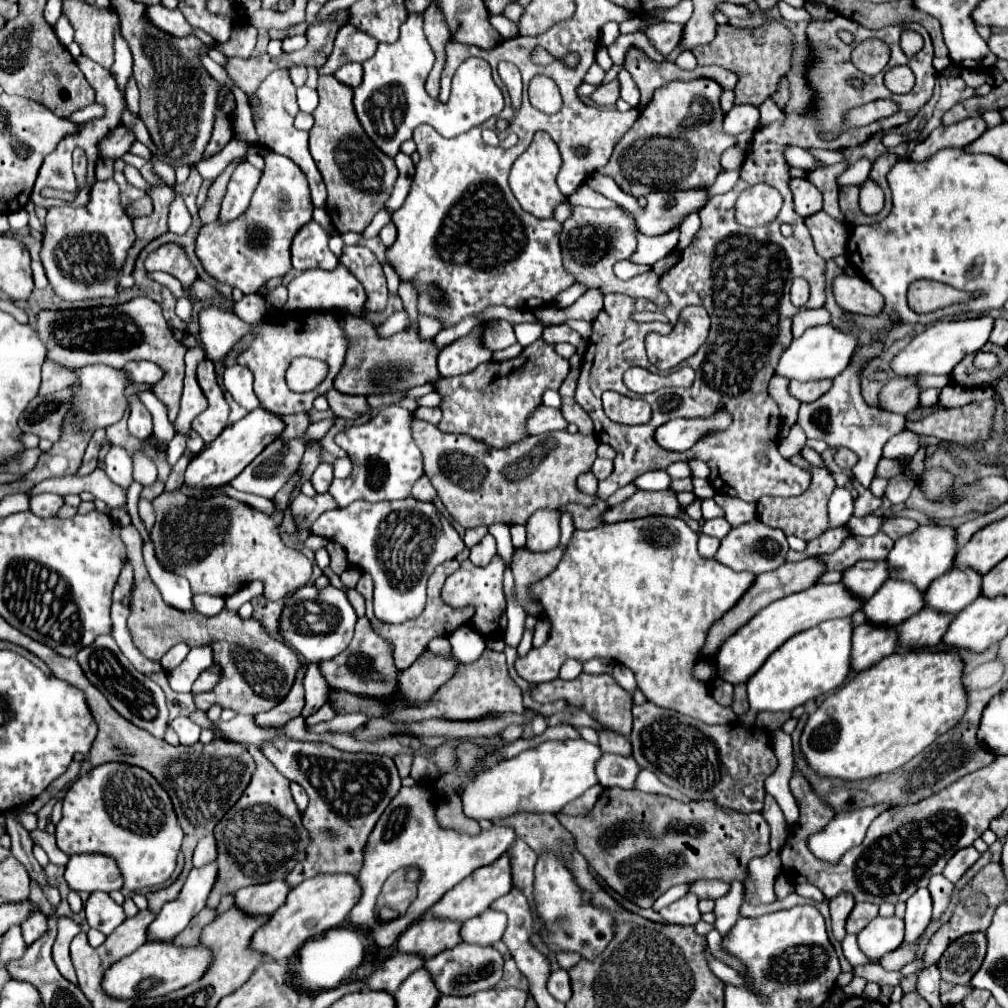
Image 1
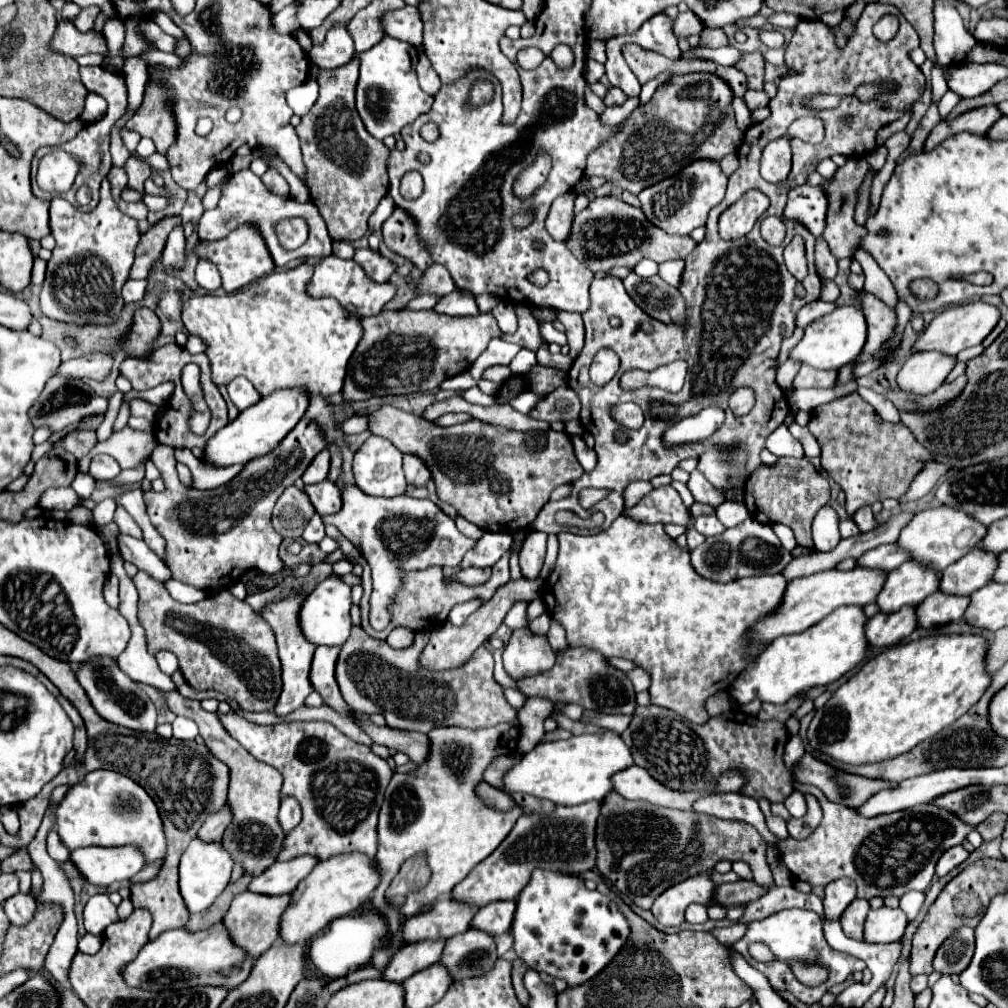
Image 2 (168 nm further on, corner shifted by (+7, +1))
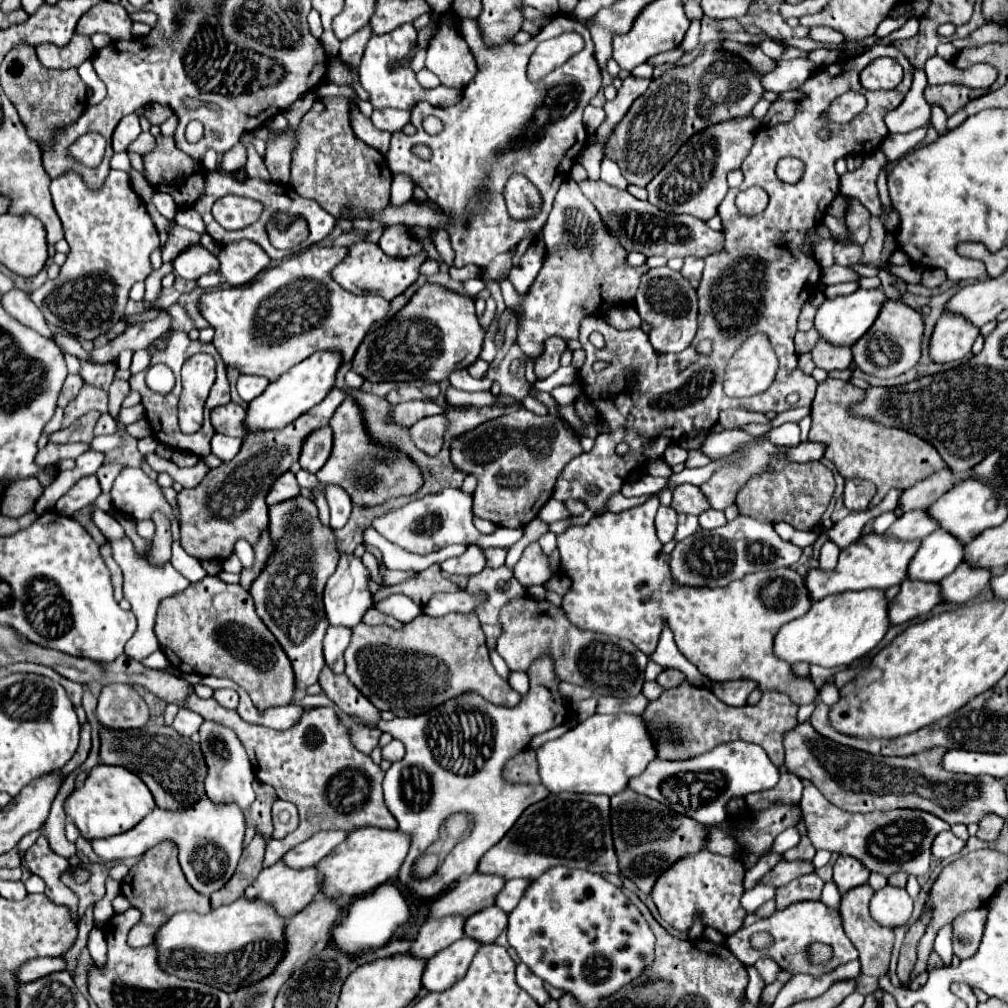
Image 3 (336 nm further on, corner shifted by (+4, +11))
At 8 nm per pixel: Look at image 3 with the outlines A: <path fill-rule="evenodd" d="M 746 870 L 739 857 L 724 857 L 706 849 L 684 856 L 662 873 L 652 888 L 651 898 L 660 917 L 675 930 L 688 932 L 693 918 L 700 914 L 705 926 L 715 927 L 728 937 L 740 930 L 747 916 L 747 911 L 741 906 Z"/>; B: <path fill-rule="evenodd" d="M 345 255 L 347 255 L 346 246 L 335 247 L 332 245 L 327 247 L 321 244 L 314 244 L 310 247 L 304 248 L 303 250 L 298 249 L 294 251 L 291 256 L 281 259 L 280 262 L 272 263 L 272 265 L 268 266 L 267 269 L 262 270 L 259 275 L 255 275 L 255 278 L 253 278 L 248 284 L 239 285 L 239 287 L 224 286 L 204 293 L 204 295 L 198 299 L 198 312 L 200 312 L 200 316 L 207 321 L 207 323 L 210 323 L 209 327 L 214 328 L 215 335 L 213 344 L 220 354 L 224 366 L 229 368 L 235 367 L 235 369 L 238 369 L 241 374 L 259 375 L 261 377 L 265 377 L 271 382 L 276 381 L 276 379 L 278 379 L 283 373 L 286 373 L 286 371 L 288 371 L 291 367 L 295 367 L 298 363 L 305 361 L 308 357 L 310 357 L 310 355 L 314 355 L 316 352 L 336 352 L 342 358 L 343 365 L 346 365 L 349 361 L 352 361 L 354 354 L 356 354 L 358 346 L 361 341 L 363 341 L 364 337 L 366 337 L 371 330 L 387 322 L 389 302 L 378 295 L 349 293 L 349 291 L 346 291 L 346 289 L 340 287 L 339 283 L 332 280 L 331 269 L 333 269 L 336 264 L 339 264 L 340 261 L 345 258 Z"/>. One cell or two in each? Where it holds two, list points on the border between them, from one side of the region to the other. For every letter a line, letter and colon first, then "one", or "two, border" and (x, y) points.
A: one
B: one

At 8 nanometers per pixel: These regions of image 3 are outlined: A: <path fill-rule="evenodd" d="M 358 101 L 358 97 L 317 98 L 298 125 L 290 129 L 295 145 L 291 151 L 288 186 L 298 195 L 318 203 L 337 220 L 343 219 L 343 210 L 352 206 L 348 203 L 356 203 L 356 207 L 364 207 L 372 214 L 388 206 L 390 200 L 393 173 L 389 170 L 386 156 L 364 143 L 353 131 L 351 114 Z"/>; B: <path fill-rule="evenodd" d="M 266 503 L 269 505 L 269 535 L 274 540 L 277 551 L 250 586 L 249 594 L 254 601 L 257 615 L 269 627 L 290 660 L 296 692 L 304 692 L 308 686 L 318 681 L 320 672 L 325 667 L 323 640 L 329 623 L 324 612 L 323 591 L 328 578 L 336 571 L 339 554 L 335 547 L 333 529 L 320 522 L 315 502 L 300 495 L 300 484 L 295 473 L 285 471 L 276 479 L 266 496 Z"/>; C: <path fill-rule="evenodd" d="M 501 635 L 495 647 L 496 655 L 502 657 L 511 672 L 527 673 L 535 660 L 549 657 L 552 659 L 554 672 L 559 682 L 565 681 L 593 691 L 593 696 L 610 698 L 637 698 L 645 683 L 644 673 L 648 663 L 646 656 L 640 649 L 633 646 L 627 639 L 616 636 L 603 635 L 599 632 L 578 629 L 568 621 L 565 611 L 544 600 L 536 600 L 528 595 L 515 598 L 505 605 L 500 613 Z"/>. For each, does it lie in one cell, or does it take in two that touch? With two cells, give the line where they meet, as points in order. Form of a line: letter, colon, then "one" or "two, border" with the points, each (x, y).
A: one
B: two, border (300, 495), (284, 501), (269, 507)
C: one

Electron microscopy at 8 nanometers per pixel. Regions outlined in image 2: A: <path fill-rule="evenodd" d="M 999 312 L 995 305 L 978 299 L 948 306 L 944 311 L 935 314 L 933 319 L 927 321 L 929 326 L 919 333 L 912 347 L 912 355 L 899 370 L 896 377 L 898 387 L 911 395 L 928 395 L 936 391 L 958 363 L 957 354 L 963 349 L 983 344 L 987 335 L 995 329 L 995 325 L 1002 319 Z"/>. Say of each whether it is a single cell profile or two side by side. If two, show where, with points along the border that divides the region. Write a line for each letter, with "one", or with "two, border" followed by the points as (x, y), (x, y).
A: two, border (913, 352), (931, 349), (955, 356)

